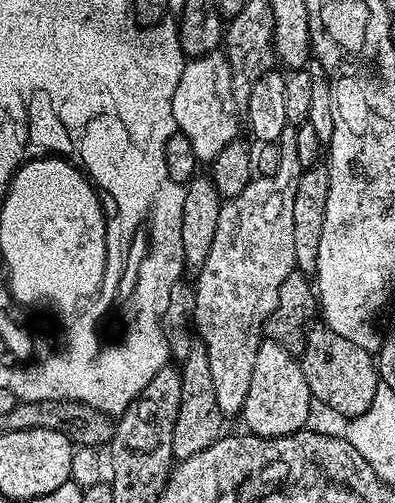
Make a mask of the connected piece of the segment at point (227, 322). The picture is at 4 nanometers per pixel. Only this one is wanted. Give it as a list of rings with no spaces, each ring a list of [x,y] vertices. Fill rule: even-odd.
[[[288,126],[280,136],[278,171],[272,177],[257,176],[242,191],[242,195],[229,197],[220,206],[218,231],[214,231],[214,243],[210,243],[210,255],[202,263],[194,277],[196,305],[192,308],[194,329],[206,346],[210,359],[210,375],[214,375],[214,395],[218,398],[221,413],[239,414],[246,403],[246,391],[250,391],[250,375],[254,375],[254,359],[258,359],[258,347],[268,316],[278,303],[278,291],[286,283],[286,275],[296,269],[294,259],[294,191],[298,191],[298,179],[303,169],[298,158],[297,133]]]

